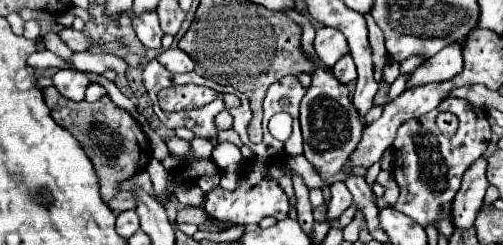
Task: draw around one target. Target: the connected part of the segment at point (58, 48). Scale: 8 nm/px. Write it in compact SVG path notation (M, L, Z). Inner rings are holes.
M51 31L43 37L43 41L47 50L65 58L65 60L68 60L73 54L60 37Z

